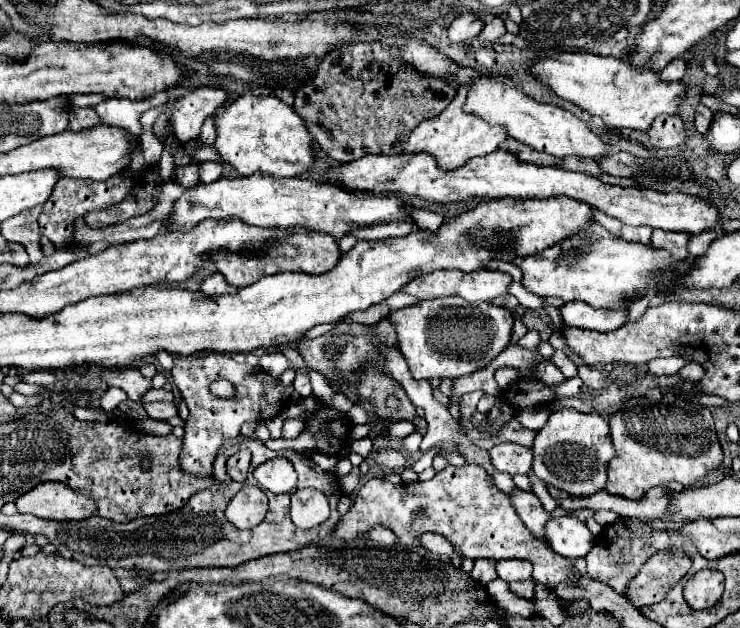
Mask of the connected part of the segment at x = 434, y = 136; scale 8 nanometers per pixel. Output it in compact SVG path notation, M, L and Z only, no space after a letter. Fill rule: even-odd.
M465 84L463 88L459 88L455 100L435 118L427 118L423 120L415 132L411 132L409 136L409 152L431 152L431 156L435 156L435 160L439 160L441 168L459 168L463 166L467 160L475 158L475 156L485 156L489 152L493 152L495 148L499 148L501 142L505 142L507 138L507 128L505 126L491 126L489 122L485 122L483 118L475 116L475 114L467 114L463 112L463 104L467 98L469 86Z

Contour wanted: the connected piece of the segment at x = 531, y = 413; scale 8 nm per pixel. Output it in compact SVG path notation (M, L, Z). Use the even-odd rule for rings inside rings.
M531 408L531 410L525 410L525 412L519 412L519 422L521 426L525 428L531 428L531 430L539 430L547 424L547 418L549 418L549 410L547 408Z

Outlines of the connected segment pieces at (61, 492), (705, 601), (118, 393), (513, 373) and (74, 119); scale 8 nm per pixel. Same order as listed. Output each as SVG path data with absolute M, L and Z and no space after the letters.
M43 482L43 484L35 486L33 490L19 496L17 508L21 514L33 514L33 516L45 518L45 520L85 520L97 512L97 504L89 496L73 492L63 482Z
M701 570L687 580L683 594L691 608L711 608L723 594L723 574L717 570Z
M108 387L100 398L100 406L106 412L112 414L118 410L119 404L127 399L127 394L120 388Z
M501 368L501 370L497 370L495 378L497 378L501 390L507 390L519 378L519 372L515 368Z
M92 107L71 108L69 112L69 128L75 132L97 126L99 122L101 120Z

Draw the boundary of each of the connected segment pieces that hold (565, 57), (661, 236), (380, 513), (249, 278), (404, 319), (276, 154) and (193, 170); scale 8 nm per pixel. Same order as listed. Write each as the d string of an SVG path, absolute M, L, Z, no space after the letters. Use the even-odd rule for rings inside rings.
M563 52L541 58L537 78L541 84L549 86L559 98L577 104L593 116L599 116L607 126L613 128L649 130L651 122L659 114L677 114L677 108L687 96L687 86L681 80L665 82L653 70L639 72L625 60L605 58L589 52Z
M653 230L653 238L651 244L657 248L667 248L675 260L685 260L689 258L687 252L687 242L689 236L685 232L663 232L663 230Z
M465 464L461 468L447 466L443 472L437 472L431 480L415 482L415 484L391 484L383 478L371 478L359 488L355 504L351 506L351 510L345 516L339 518L339 522L333 528L333 534L337 538L349 542L349 540L355 540L359 534L369 532L375 524L381 524L381 526L387 526L389 530L393 530L397 534L397 538L401 540L401 544L405 544L407 548L419 546L421 534L435 532L435 534L441 534L447 540L451 540L457 554L471 558L471 560L477 560L477 558L493 558L493 560L497 560L497 558L523 558L523 560L529 560L533 564L533 574L531 574L533 582L545 584L551 590L561 582L573 584L577 580L577 568L575 568L573 560L551 552L551 548L547 550L547 544L543 540L537 540L529 532L529 528L521 522L521 518L517 516L515 508L509 502L509 496L503 494L499 488L495 488L489 482L485 470L479 468L477 464ZM411 508L413 510L427 508L427 514L421 518L413 518Z
M297 230L297 232L289 234L287 240L279 242L275 248L273 246L275 244L269 244L265 248L265 252L253 254L253 256L243 256L243 254L221 250L221 252L213 252L211 260L231 286L245 288L245 286L253 284L255 280L259 280L261 276L275 274L275 272L323 274L323 272L333 270L337 266L337 262L341 260L341 256L343 256L343 252L341 252L341 248L339 248L339 244L333 236L323 234L323 232L313 232L313 230Z
M461 296L425 300L417 306L393 310L387 316L399 336L399 350L405 356L411 376L421 378L459 378L483 370L509 344L513 334L513 312L491 302L471 304Z
M241 94L229 106L219 108L219 114L215 114L215 128L215 148L219 150L221 160L231 164L241 176L251 176L255 172L281 178L301 176L315 162L315 150L305 120L293 106L275 96Z
M189 164L189 166L183 166L183 168L175 168L173 180L181 182L185 188L195 188L199 184L199 166Z

